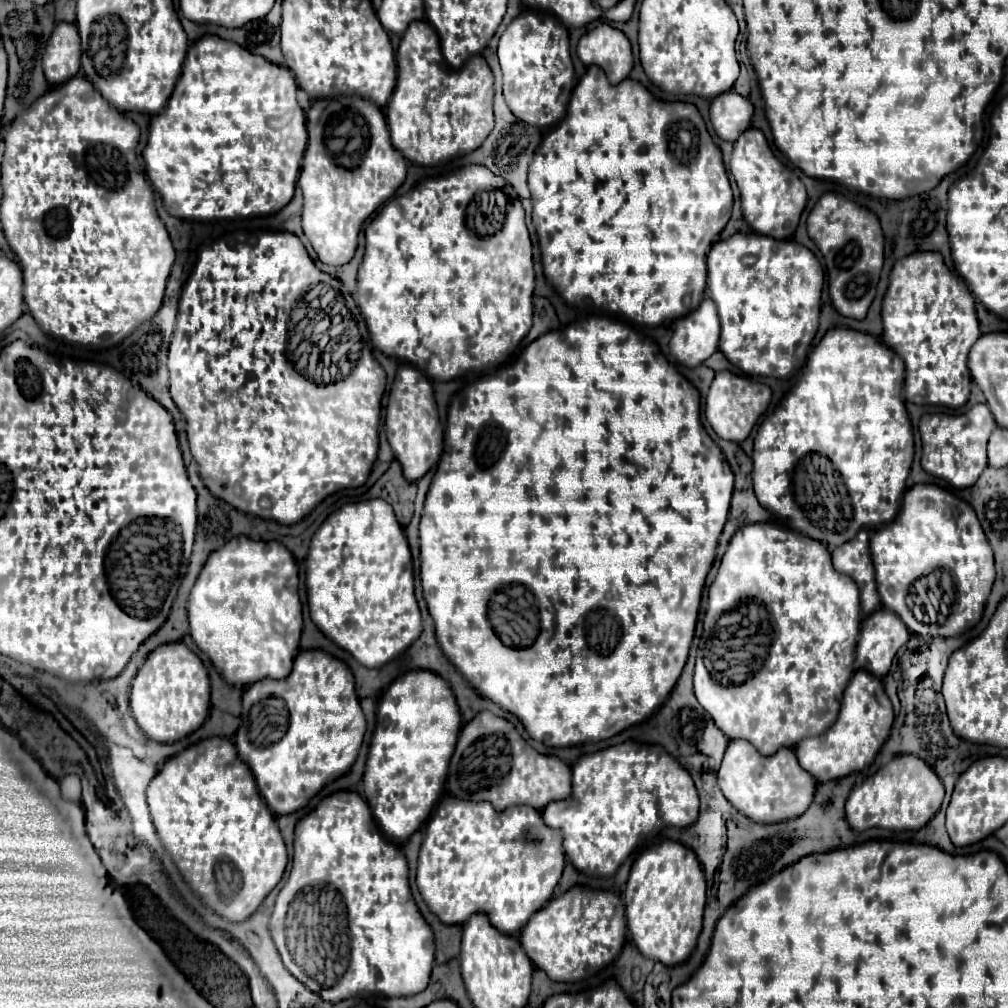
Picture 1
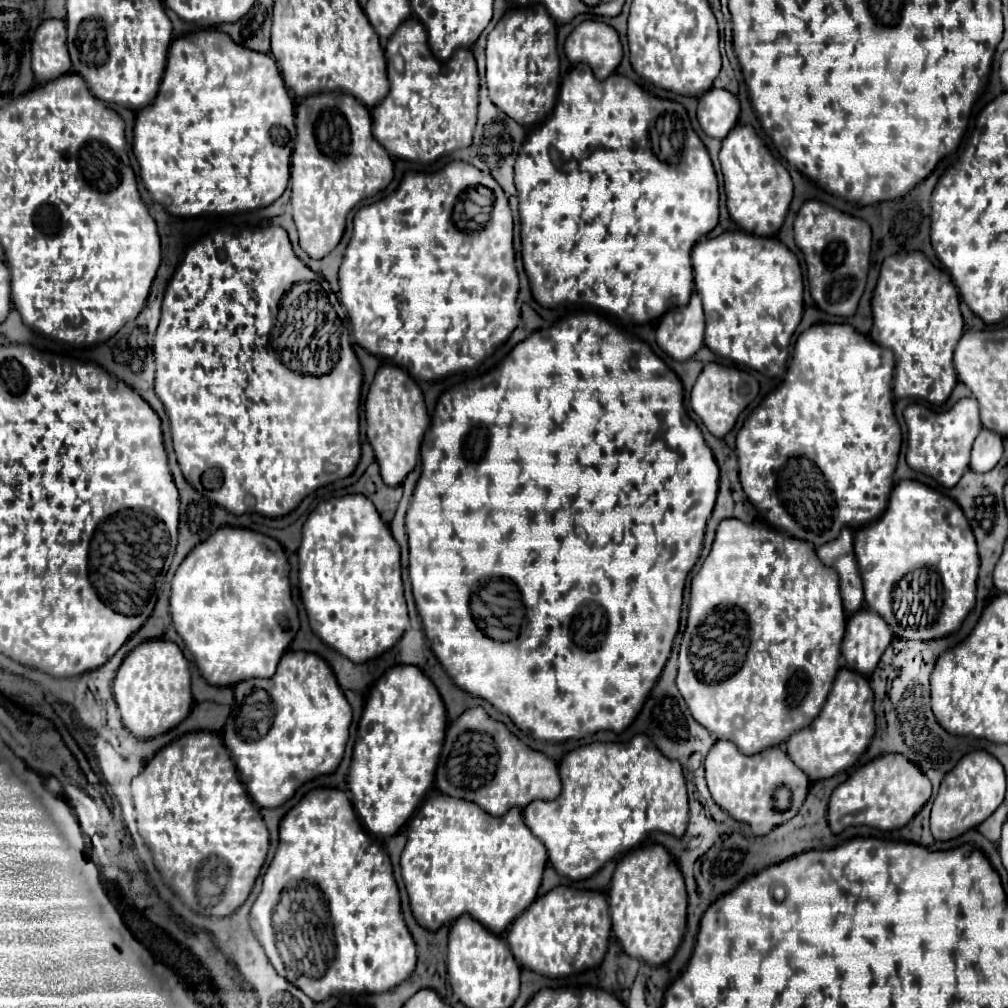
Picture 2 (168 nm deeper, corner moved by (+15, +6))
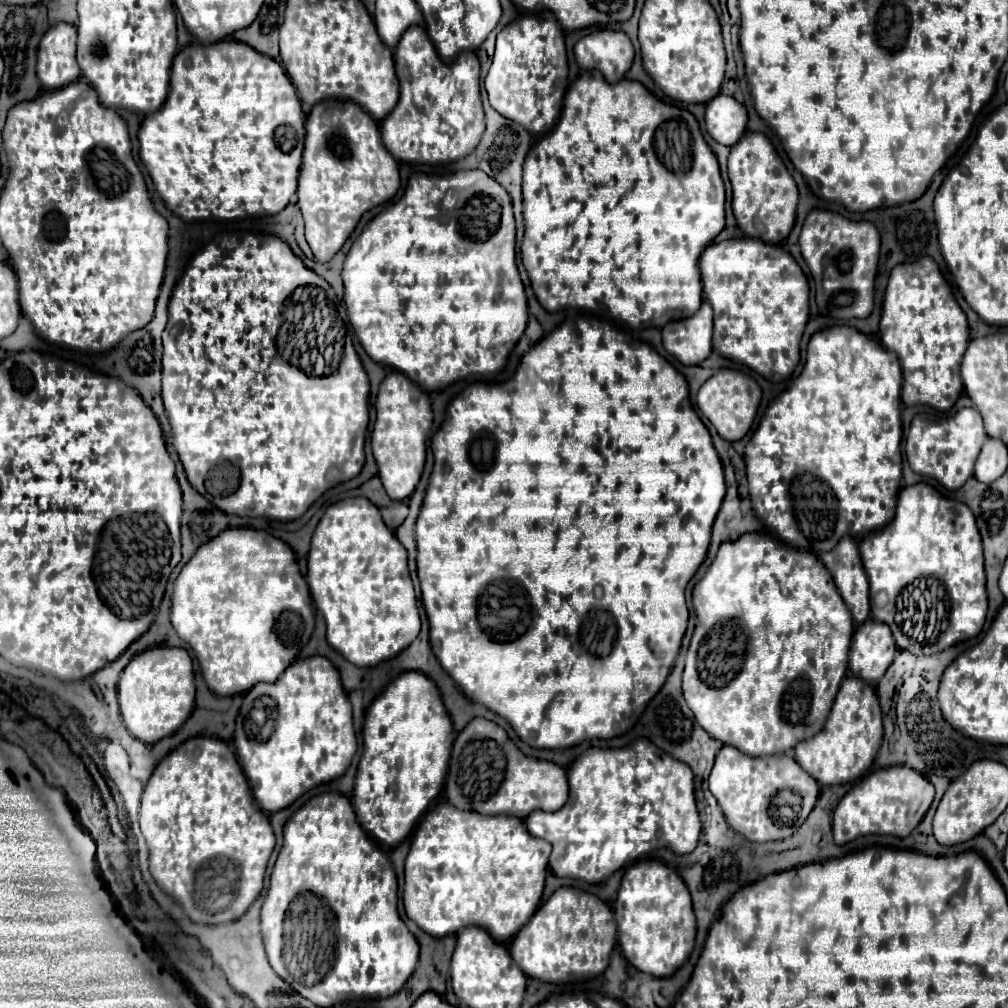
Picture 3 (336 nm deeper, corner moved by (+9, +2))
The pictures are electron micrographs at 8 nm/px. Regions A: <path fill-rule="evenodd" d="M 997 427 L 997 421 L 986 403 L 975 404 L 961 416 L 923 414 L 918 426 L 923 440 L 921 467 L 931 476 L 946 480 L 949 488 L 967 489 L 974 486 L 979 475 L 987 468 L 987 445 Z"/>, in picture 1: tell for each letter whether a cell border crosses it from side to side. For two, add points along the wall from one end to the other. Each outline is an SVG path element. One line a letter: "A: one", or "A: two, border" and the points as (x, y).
A: one

